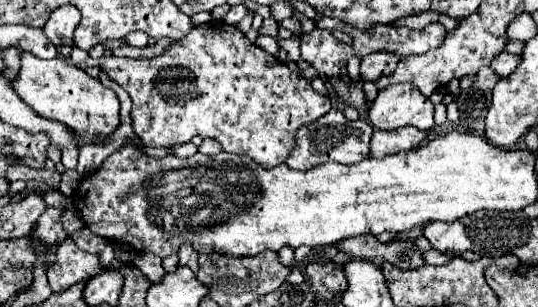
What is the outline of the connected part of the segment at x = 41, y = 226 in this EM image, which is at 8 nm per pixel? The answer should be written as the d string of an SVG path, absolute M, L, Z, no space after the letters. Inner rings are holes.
M47 206L47 210L39 216L37 226L35 226L35 236L41 238L47 244L53 244L57 240L67 238L67 232L61 226L61 214L65 212L65 208L59 206Z

